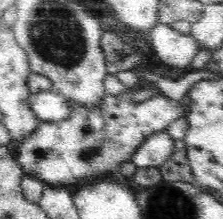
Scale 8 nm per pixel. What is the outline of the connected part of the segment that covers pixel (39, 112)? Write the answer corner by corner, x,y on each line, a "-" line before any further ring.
54,90
38,92
29,96
29,103
34,114
44,122
62,122
68,120
72,109
69,99

